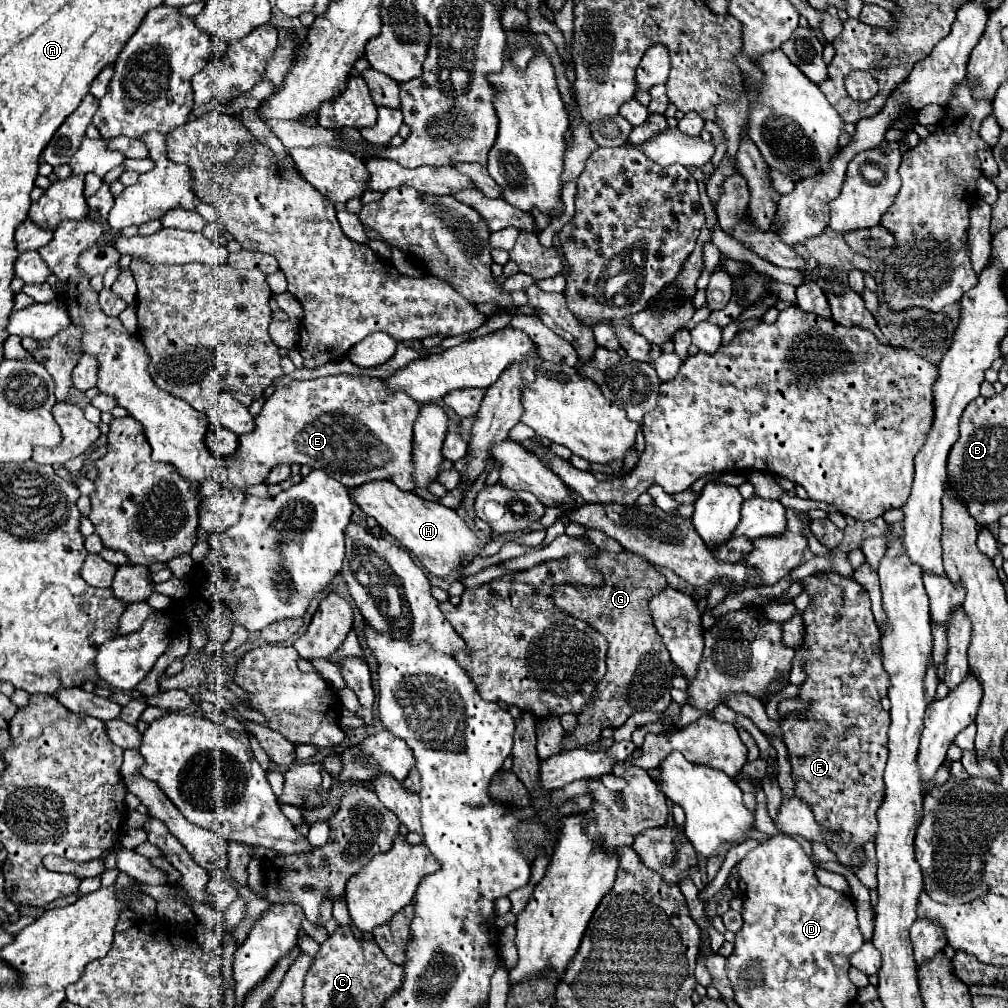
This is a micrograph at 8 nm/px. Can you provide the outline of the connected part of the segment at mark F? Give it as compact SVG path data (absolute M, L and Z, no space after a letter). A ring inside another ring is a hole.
M815 573L805 581L805 589L813 597L811 605L803 613L805 621L805 645L809 649L805 671L807 681L801 685L799 699L811 701L807 709L803 709L809 719L799 719L795 713L783 719L781 731L783 741L789 749L789 759L793 765L795 779L795 795L805 799L819 823L823 827L831 827L831 831L849 831L855 839L857 847L863 847L865 841L873 839L877 831L875 811L883 801L883 769L887 763L887 731L889 731L889 713L881 707L881 697L887 695L889 679L883 671L883 663L879 659L879 627L875 625L871 613L871 601L857 581L841 575L825 575ZM829 725L829 731L823 735L821 727Z

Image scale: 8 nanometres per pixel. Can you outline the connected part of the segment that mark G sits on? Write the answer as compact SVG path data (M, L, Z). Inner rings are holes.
M601 551L599 567L603 567L605 575L605 583L599 591L571 585L555 591L555 605L559 605L559 609L575 613L579 619L587 619L587 623L603 633L609 643L607 673L595 691L595 707L581 711L577 731L565 735L565 751L597 743L603 727L621 727L635 711L663 713L671 705L671 679L675 665L663 639L659 639L661 635L657 633L649 611L649 599L667 587L667 579L641 555L631 551Z

